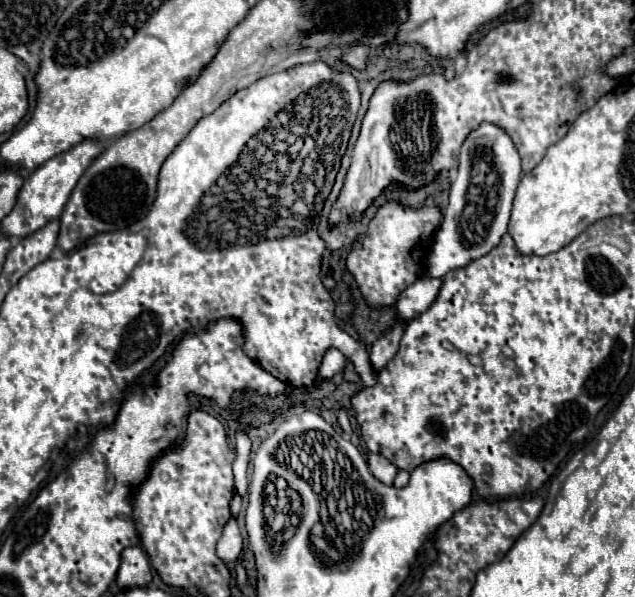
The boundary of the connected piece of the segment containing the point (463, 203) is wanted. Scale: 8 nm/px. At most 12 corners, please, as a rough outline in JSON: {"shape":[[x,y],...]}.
{"shape":[[481,123],[425,263],[443,277],[507,233],[521,157]]}

